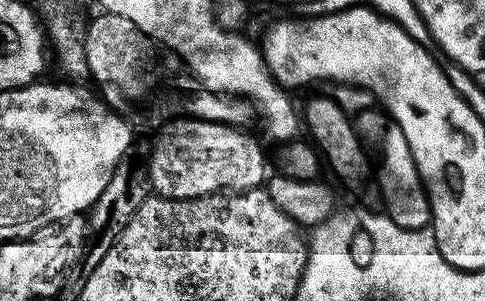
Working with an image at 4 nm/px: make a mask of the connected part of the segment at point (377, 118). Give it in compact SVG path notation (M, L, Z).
M376 109L355 114L354 124L361 142L367 146L374 158L374 172L378 178L383 208L388 218L398 223L398 227L427 229L432 219L432 208L428 202L428 194L424 192L424 183L420 180L418 167L414 163L410 143L406 143L402 127L398 127L398 123L393 121L387 112Z

